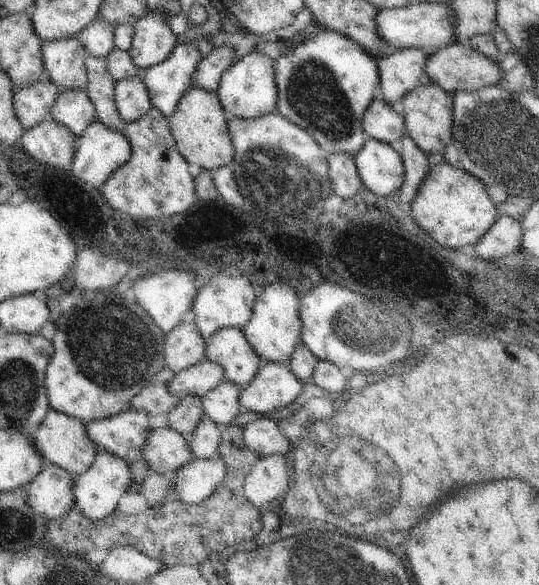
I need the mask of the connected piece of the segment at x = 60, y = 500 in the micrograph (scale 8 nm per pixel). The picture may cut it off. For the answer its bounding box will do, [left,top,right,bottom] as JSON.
[28,462,74,520]

